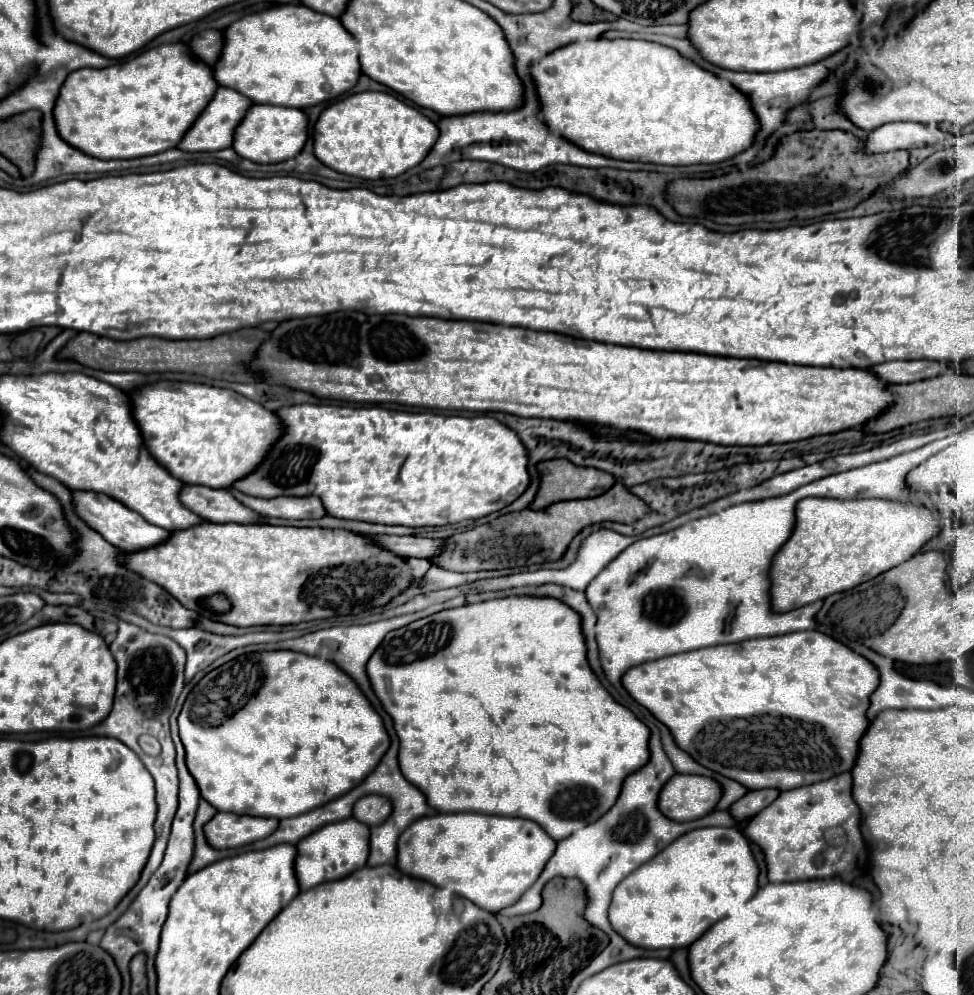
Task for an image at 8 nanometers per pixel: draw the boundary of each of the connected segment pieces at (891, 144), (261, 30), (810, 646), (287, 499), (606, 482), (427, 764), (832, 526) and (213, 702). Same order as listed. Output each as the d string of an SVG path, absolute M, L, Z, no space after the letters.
M890 122L880 128L874 128L868 138L864 138L864 152L892 152L892 150L910 150L910 148L920 148L926 144L936 144L942 140L942 132L930 126L922 126L916 122Z
M282 4L232 22L224 30L224 52L212 66L212 72L220 86L232 88L256 104L306 108L324 100L332 100L350 90L360 76L360 62L352 34L346 32L338 18L320 14L302 4Z
M790 632L782 636L772 636L772 638L754 638L746 640L740 644L722 644L722 646L712 646L712 648L700 648L696 652L684 652L680 656L666 656L654 662L644 662L638 664L636 668L630 668L622 676L622 686L628 690L628 694L648 708L656 720L660 720L668 730L672 732L672 738L680 750L690 754L698 764L732 778L746 786L748 790L760 790L760 788L776 788L776 790L792 790L804 784L814 784L820 780L828 780L836 774L850 772L856 754L858 754L858 740L868 728L868 718L864 718L864 710L868 710L868 700L870 694L876 690L878 684L878 674L874 666L864 660L860 654L852 652L844 644L832 640L830 636L824 636L822 632Z
M228 488L242 504L256 510L262 516L274 516L274 518L288 518L288 520L302 520L302 518L322 518L326 514L322 502L316 496L304 496L304 498L292 498L292 496L278 496L278 498L254 498L242 492L236 492Z
M546 460L538 464L538 470L544 470L544 476L540 480L540 490L532 502L530 508L534 510L544 510L550 506L550 498L554 500L580 500L580 498L594 498L604 494L606 490L610 490L616 482L616 478L608 472L602 472L598 468L580 468L576 464L572 464L570 460Z
M510 596L500 600L488 600L480 604L466 604L452 610L442 610L438 614L416 620L404 628L388 632L380 648L368 660L370 684L382 702L382 708L392 716L394 730L400 738L398 764L406 780L416 784L428 800L428 804L438 812L484 812L500 816L528 818L542 826L542 830L556 842L570 836L572 832L592 824L604 816L616 802L622 782L628 774L638 770L648 760L648 738L650 730L624 706L620 706L606 688L598 682L586 660L586 646L580 628L580 616L572 612L566 604L554 598L530 598L530 596Z
M804 498L796 504L796 526L786 544L774 554L770 566L772 610L788 612L800 606L824 600L830 594L850 590L892 566L910 560L922 544L936 536L942 528L950 528L950 514L926 510L918 504L902 504L892 500L834 500L834 498Z
M278 650L278 652L260 652L260 654L244 654L238 656L232 662L226 662L224 666L208 672L188 694L184 708L178 716L178 726L180 726L180 738L186 748L186 766L190 768L190 774L194 776L200 796L210 802L218 812L236 812L236 814L246 814L246 816L264 816L264 818L292 818L300 816L304 812L310 812L314 808L320 808L328 804L330 800L346 794L352 790L356 784L360 784L366 774L376 768L384 752L388 750L390 738L384 730L382 718L376 714L376 710L368 704L366 696L360 692L360 688L348 678L336 664L330 664L324 658L300 654L300 652L288 652L288 650Z

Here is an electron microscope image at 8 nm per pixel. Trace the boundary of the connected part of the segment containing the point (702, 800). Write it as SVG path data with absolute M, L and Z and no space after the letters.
M674 774L660 790L658 808L674 822L688 822L710 814L720 796L722 788L712 778Z

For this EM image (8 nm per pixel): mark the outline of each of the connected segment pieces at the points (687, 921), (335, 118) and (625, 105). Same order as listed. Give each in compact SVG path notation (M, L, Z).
M698 828L698 830L692 830L692 832L686 832L684 836L678 836L676 842L668 844L668 848L664 848L662 852L658 852L648 864L642 864L640 868L636 868L636 872L628 874L618 886L616 886L616 892L612 894L612 908L608 908L608 920L612 920L612 928L624 938L628 940L628 944L632 946L638 946L638 948L682 948L682 946L690 946L694 940L698 940L714 922L718 922L720 918L724 918L728 914L728 906L738 906L738 904L744 904L748 902L754 892L758 890L758 864L752 856L752 850L750 850L750 844L748 840L742 836L742 832L738 828Z
M358 92L350 94L344 100L334 102L328 106L320 118L314 124L314 156L328 168L348 174L348 176L358 176L366 180L378 180L378 178L394 178L406 172L408 168L420 164L424 156L430 152L432 144L436 142L438 128L434 122L430 122L424 114L420 114L416 108L400 102L392 94L386 92Z
M616 38L616 40L576 40L574 44L562 46L556 52L550 52L548 56L536 60L532 66L532 78L536 84L536 94L540 100L540 118L544 118L544 124L552 128L552 132L566 136L568 142L574 142L578 148L584 148L586 152L594 152L600 156L612 156L616 160L632 160L632 162L652 162L652 164L668 164L668 166L688 166L688 164L714 164L722 162L726 158L732 158L746 150L752 144L752 136L756 134L756 116L752 116L752 110L748 106L748 98L742 96L732 84L712 76L710 72L702 70L694 62L688 62L682 58L674 48L646 42L646 40L626 40L626 38Z

